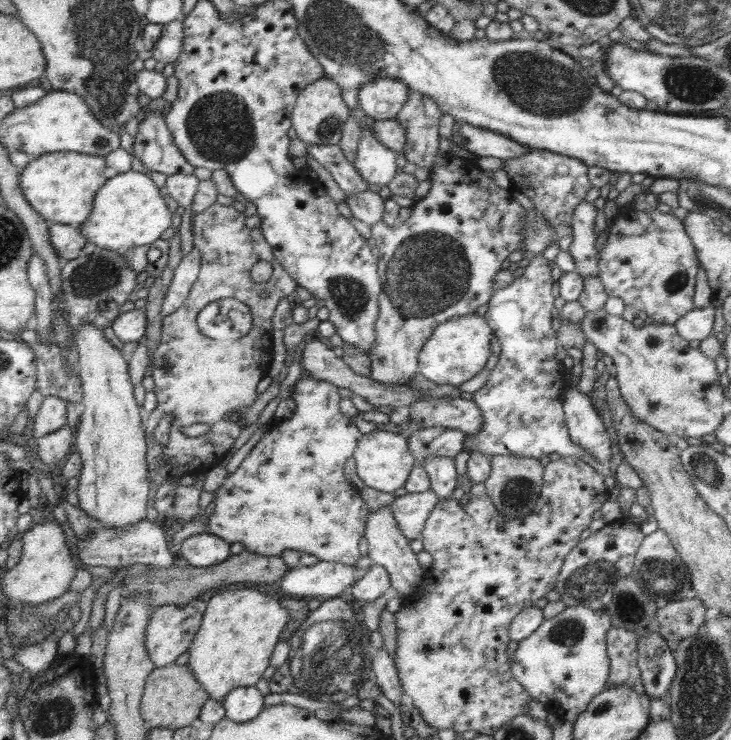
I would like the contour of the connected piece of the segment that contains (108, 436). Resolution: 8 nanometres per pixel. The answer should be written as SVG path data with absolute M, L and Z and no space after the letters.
M82 322L74 331L74 348L78 353L76 362L81 378L82 404L84 411L75 427L75 441L72 451L80 454L82 472L78 476L78 507L91 520L100 521L102 527L122 529L134 525L147 518L148 495L150 493L150 478L147 468L147 442L145 439L144 422L140 419L142 408L134 399L134 385L128 373L128 358L121 351L108 343L103 333L104 328Z

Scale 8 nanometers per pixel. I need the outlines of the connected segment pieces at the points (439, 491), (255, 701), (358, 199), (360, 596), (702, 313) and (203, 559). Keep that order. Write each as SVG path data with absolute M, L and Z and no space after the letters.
M432 455L420 466L430 478L430 491L440 499L450 499L457 487L457 473L454 459Z
M256 686L232 689L222 701L225 716L234 721L252 720L266 705Z
M353 192L346 196L345 205L349 206L354 218L372 226L382 221L385 200L377 192Z
M372 564L351 587L350 594L359 602L365 603L380 598L391 588L391 580L383 566Z
M715 307L694 308L675 322L678 334L686 340L704 340L712 334Z
M209 533L194 534L182 542L180 562L194 567L209 567L230 558L230 544Z

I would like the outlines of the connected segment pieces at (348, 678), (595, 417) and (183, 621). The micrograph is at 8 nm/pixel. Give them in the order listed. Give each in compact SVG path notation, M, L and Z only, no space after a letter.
M340 597L323 600L326 602L322 602L318 610L312 610L289 638L288 662L280 665L267 680L271 693L291 692L312 700L336 703L357 694L365 682L374 680L371 657L376 650L370 644L371 630Z
M569 385L563 391L562 402L571 441L583 446L599 463L611 459L609 434L588 394Z
M191 604L157 607L146 627L146 650L155 668L175 662L188 650L203 615Z

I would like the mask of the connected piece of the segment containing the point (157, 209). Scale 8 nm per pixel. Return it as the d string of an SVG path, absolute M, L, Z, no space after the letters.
M132 169L122 174L109 178L94 195L92 212L89 217L79 225L79 231L86 237L87 242L95 244L99 250L109 248L110 250L128 250L160 239L164 230L172 224L172 212L164 203L162 190L143 173Z

